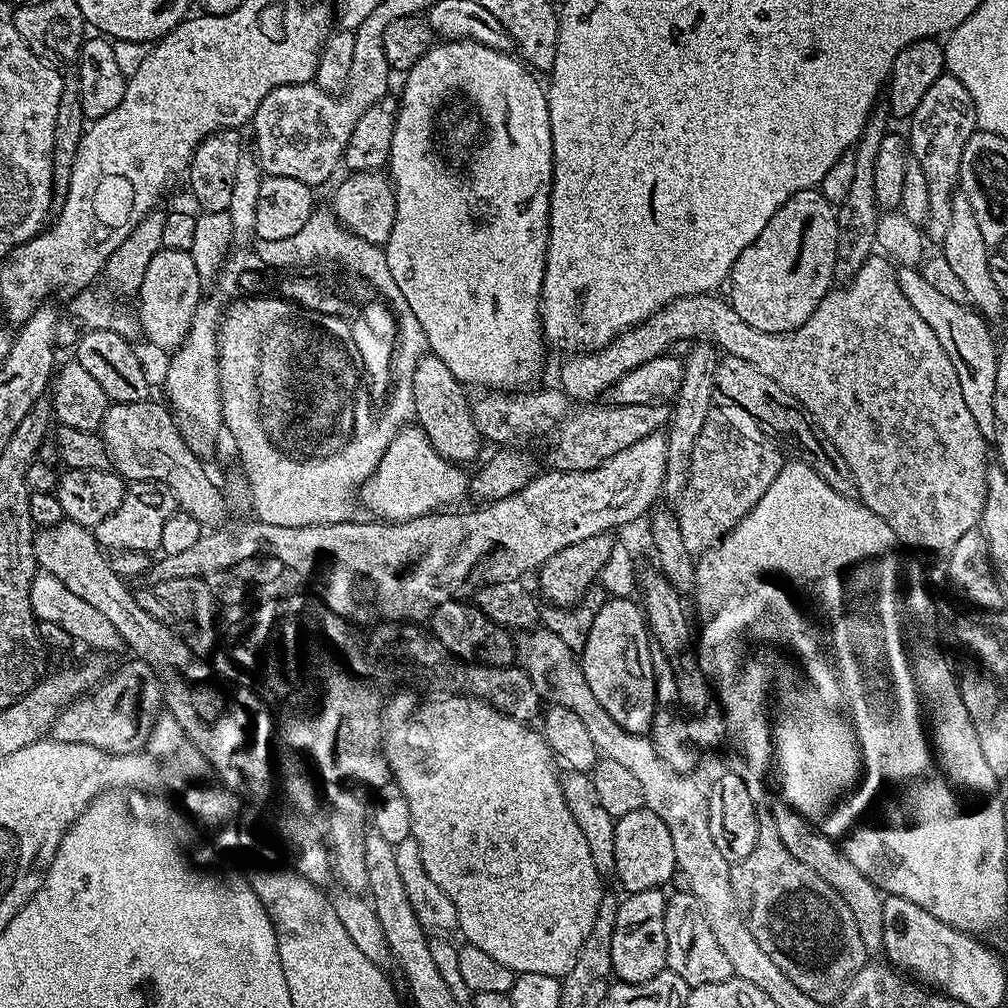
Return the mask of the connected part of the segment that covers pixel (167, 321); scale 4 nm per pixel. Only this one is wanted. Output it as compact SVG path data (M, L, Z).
M161 248L158 254L154 254L138 293L138 315L143 339L148 339L156 348L179 348L190 330L197 306L202 303L200 287L202 281L191 252Z

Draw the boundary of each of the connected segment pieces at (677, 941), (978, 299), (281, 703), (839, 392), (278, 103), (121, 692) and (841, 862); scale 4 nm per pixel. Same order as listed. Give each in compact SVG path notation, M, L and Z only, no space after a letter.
M673 891L667 897L668 905L664 915L666 926L666 958L667 971L678 974L692 988L726 982L734 975L730 961L725 952L718 947L714 933L710 931L710 922L706 922L706 914L702 910L702 902L694 898L692 892Z
M959 190L952 195L950 227L946 230L946 238L942 242L942 255L950 265L950 270L954 270L954 276L966 286L968 301L975 311L985 318L1003 314L1006 301L1002 298L1002 294L998 294L994 281L990 279L990 262L988 261L990 246L986 238L982 238L978 218L974 218L974 209L970 207L970 198L966 198L966 194Z
M288 596L285 600L268 600L258 605L250 616L231 628L212 657L212 665L218 676L239 687L249 687L252 682L250 679L254 679L253 685L259 695L274 705L274 716L283 743L285 740L289 749L312 759L322 779L330 782L353 780L356 784L365 784L371 790L378 790L392 780L392 771L388 769L382 751L383 711L390 678L379 664L379 660L384 658L399 655L406 662L432 671L453 693L487 700L499 712L515 720L532 722L535 716L537 719L541 715L542 701L538 690L534 690L534 682L530 682L528 675L519 666L495 668L485 664L457 662L440 647L429 631L422 631L418 629L421 627L412 624L403 625L398 631L392 626L380 626L368 638L357 625L325 608L319 599L308 596Z
M883 254L869 256L867 262L862 266L862 270L858 270L858 274L854 274L852 279L843 286L836 286L828 291L822 298L822 302L814 310L814 314L810 314L810 318L804 325L795 328L792 332L754 330L754 326L742 322L742 318L738 318L738 314L734 314L734 310L727 299L720 297L719 300L719 295L716 294L683 296L677 300L672 300L666 306L662 306L662 310L658 310L653 316L646 318L640 324L635 324L633 328L627 328L625 332L620 333L612 343L607 344L604 348L588 350L583 354L569 355L572 357L560 368L558 387L573 402L592 402L595 401L592 399L599 392L600 395L607 393L612 385L617 384L626 374L630 374L630 370L634 370L634 366L642 366L642 362L650 362L650 358L665 355L671 349L668 348L671 344L676 344L679 340L711 342L717 349L723 350L727 355L742 358L746 362L758 366L758 370L762 370L762 374L766 374L766 378L774 378L774 382L778 382L778 386L782 386L782 390L786 390L786 394L790 394L795 398L796 403L808 413L812 423L822 433L823 439L831 447L836 448L838 454L842 454L842 458L846 458L846 466L850 466L852 477L856 480L855 495L860 503L865 504L870 510L874 510L874 514L878 514L878 518L882 518L882 522L886 522L886 526L890 526L890 530L894 530L897 541L905 549L913 548L916 552L929 552L930 555L940 556L940 558L947 557L948 552L954 550L958 538L962 538L962 534L973 531L980 523L980 515L984 509L986 494L988 493L990 444L978 430L978 425L974 422L974 417L970 415L970 410L966 407L966 402L962 398L962 386L958 386L958 374L954 374L954 362L950 362L950 358L946 358L946 350L942 350L942 342L938 342L938 334L934 334L934 330L930 330L930 326L926 326L926 322L922 322L918 310L914 310L914 306L910 306L910 302L906 299L906 294L902 294L902 286L898 286L896 274L897 269L894 267L893 261L889 260L887 256Z
M352 76L334 95L314 82L280 86L266 94L252 119L261 171L267 176L295 178L313 188L324 183L341 165L346 142L368 107L352 100Z
M128 658L120 669L100 681L86 696L80 696L73 704L67 704L60 709L58 718L52 724L51 739L58 742L82 742L86 746L98 746L112 754L139 752L145 747L152 723L161 715L164 704L164 690L159 683L154 682L152 667L145 660Z
M778 800L776 804L771 805L771 809L778 836L781 838L784 848L789 850L798 862L809 867L814 874L818 874L846 902L846 906L850 907L850 912L858 925L862 944L869 957L874 958L881 955L884 949L882 942L884 896L880 889L854 866L854 862L851 862L850 858L846 858L835 841L818 832L804 816L798 814L788 804Z

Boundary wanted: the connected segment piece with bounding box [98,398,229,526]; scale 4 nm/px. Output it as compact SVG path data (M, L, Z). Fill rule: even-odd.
M154 400L109 403L98 435L104 441L111 467L128 482L157 480L170 486L179 511L190 514L190 518L198 518L200 525L223 525L229 510L221 485L212 481L211 474L204 469L205 461L186 446L175 415L163 403L155 404Z

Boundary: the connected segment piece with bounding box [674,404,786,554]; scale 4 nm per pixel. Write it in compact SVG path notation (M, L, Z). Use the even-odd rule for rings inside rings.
M725 404L723 407L713 407L706 418L706 424L702 426L702 432L698 434L698 440L694 442L688 481L674 508L686 550L693 554L703 554L709 548L716 547L720 543L720 539L747 512L754 510L758 498L762 498L762 494L766 494L766 490L770 490L770 482L774 482L774 478L778 478L778 474L784 468L786 456L783 455L785 456L785 453L768 439L768 435L760 428L755 418L746 414L746 410L729 404Z

